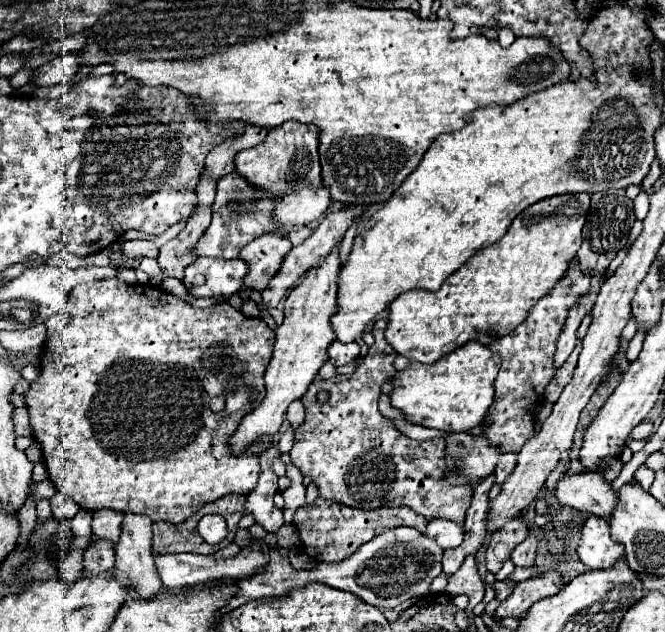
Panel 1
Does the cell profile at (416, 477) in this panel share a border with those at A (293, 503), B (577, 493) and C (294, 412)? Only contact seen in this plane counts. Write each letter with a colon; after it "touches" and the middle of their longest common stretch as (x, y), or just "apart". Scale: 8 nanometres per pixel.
A: touches (298, 469)
B: apart
C: touches (303, 420)

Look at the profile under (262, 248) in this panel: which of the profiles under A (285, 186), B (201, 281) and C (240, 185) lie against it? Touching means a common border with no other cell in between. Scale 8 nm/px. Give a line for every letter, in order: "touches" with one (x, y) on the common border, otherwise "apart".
A: apart
B: touches (248, 269)
C: touches (253, 240)

